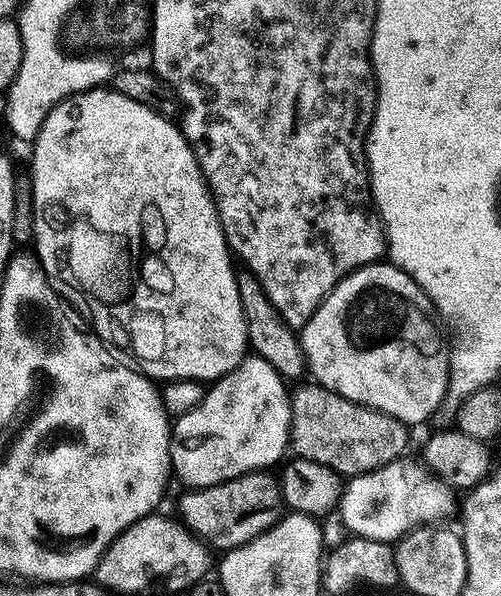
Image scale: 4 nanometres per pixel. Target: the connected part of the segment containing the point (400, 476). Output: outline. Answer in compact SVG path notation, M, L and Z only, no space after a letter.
M397 458L363 476L355 476L343 487L340 513L354 536L397 542L419 526L449 521L446 519L454 512L455 489L425 463L406 459Z

